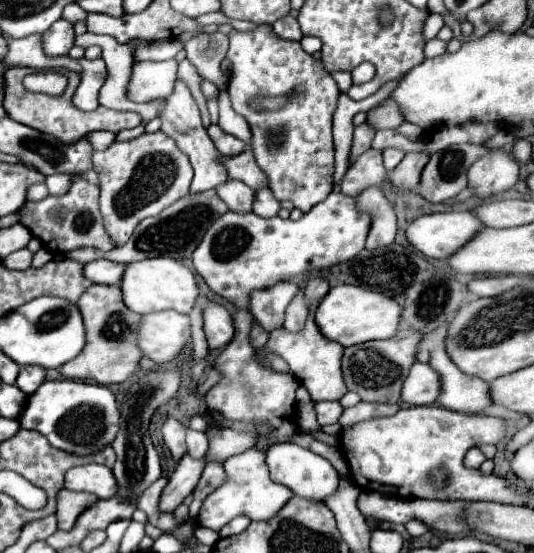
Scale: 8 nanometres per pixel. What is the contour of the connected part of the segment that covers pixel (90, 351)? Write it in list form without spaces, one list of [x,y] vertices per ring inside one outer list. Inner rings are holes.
[[[90,285],[78,299],[78,309],[86,327],[86,345],[78,357],[60,367],[64,379],[80,379],[80,381],[96,381],[102,385],[122,383],[136,369],[142,357],[142,351],[136,345],[136,325],[140,315],[132,313],[120,297],[120,289],[116,285]]]

